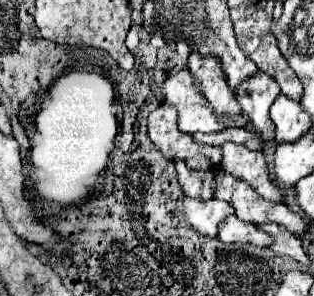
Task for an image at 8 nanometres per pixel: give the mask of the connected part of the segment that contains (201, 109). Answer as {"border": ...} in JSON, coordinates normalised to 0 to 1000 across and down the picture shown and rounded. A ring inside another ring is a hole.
{"border":[[[596,233],[532,260],[519,307],[519,348],[551,355],[570,375],[570,436],[583,449],[685,449],[723,429],[787,422],[780,382],[748,395],[723,395],[723,382],[710,395],[685,389],[672,355],[659,355],[646,314],[634,314],[634,294],[615,280],[615,253]]]}

